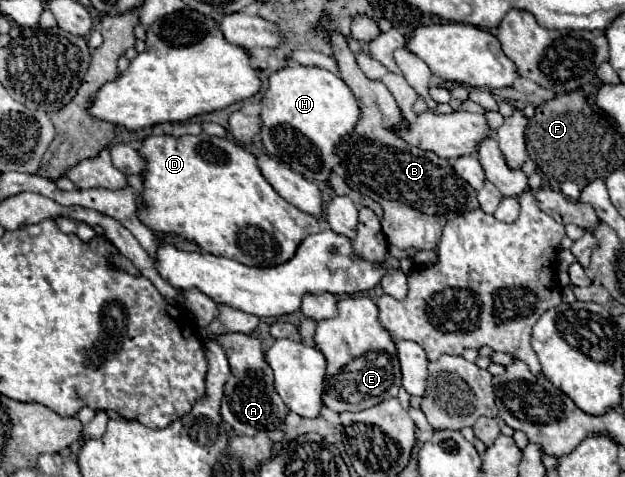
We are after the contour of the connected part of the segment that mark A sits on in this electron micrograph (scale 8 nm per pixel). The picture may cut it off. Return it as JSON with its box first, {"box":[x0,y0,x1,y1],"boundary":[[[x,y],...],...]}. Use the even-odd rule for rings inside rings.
{"box":[209,334,289,436],"boundary":[[[211,334],[209,340],[217,340],[223,346],[227,360],[229,360],[229,366],[231,366],[231,378],[225,384],[225,396],[221,402],[223,420],[239,436],[255,436],[257,432],[283,428],[283,422],[285,422],[289,408],[285,406],[281,396],[275,392],[273,370],[265,362],[263,342],[251,334],[221,334],[221,336]]]}

